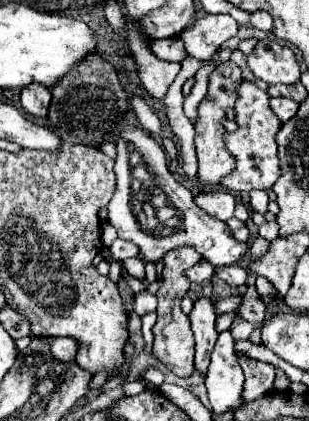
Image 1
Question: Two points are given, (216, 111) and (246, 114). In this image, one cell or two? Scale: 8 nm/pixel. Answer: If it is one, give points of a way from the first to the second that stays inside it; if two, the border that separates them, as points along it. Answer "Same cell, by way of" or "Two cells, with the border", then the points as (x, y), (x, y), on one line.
Two cells, with the border (234, 109), (236, 97), (238, 97), (239, 86), (241, 85), (241, 82), (243, 82), (244, 80)

